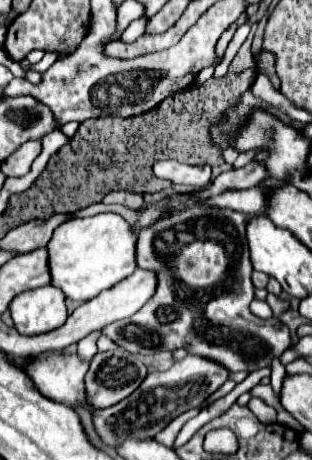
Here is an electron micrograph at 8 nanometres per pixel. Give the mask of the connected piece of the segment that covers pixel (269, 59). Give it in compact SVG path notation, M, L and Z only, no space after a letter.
M265 51L265 53L261 55L261 61L257 63L257 71L259 71L259 69L267 69L267 73L271 73L271 77L273 77L273 81L275 81L275 87L279 87L279 79L277 79L277 73L275 73L275 57L273 57L273 53Z

